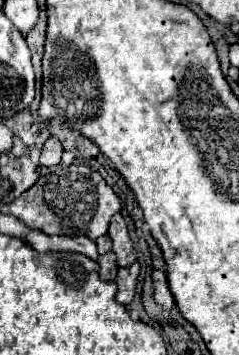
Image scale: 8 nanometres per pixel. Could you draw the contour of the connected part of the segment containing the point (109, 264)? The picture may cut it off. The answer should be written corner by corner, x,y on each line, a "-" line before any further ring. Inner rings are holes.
109,252
109,254
103,254
97,258
101,270
99,270
99,276
105,280
105,282
113,282
115,276
117,276
117,264
115,264
115,254

